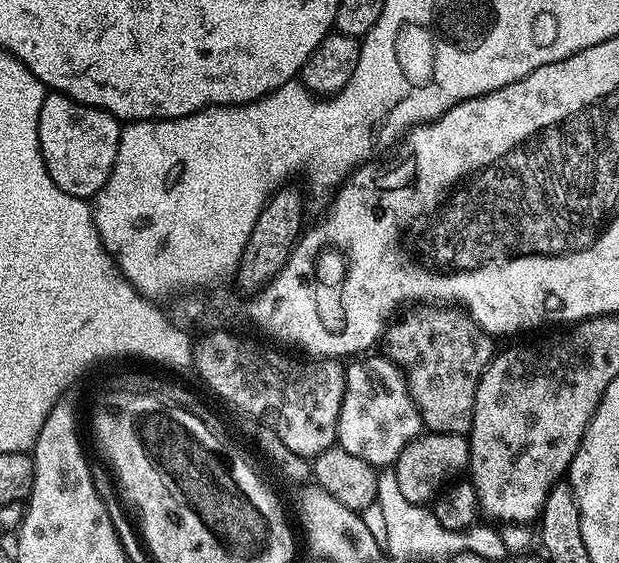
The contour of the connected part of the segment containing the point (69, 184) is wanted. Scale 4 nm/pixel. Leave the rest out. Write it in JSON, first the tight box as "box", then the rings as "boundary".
{"box":[38,94,123,201],"boundary":[[[47,94],[38,118],[38,148],[42,150],[46,172],[50,174],[52,181],[56,181],[56,185],[60,185],[60,189],[64,189],[64,193],[87,201],[93,200],[112,173],[122,128],[123,124],[119,120],[98,107],[89,107],[86,103],[78,103],[66,95]]]}

